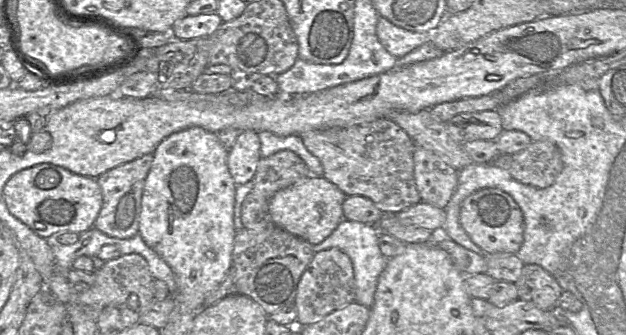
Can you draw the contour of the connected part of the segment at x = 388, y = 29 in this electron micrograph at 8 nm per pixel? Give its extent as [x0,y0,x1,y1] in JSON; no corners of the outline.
[376,16,430,59]

